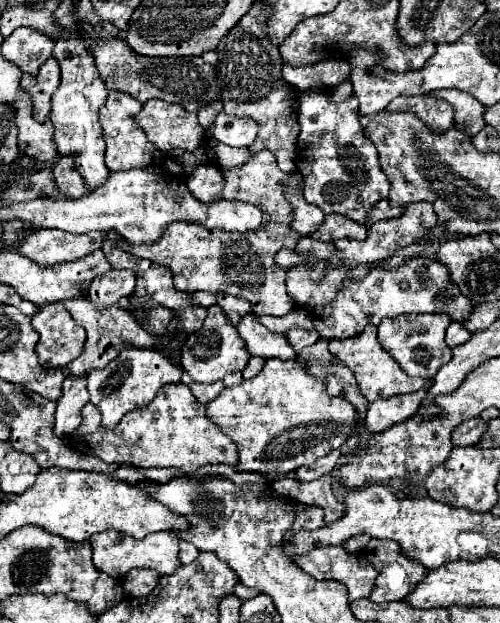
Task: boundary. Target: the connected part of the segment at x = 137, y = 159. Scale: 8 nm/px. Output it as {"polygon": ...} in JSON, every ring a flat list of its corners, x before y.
{"polygon":[[110,91,104,103,104,109,100,109,100,125,102,125,102,133,104,133,104,141,106,141,106,165,110,171,126,171,126,169,146,169,150,165,162,165,164,163,164,155,160,155,154,145,150,145,146,141,146,133,144,129,140,129,140,125,136,125,134,117,136,113,140,113,142,103,136,101,132,95,128,93,120,93,120,91]]}

